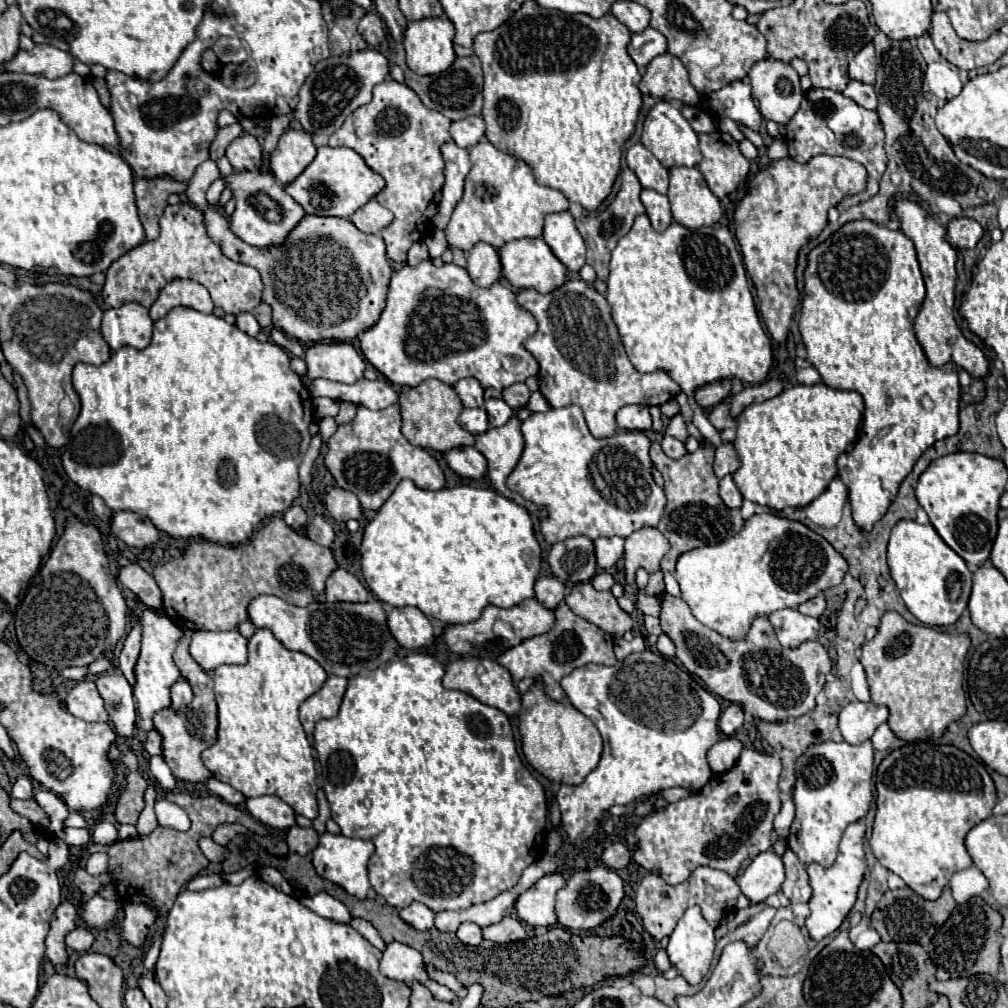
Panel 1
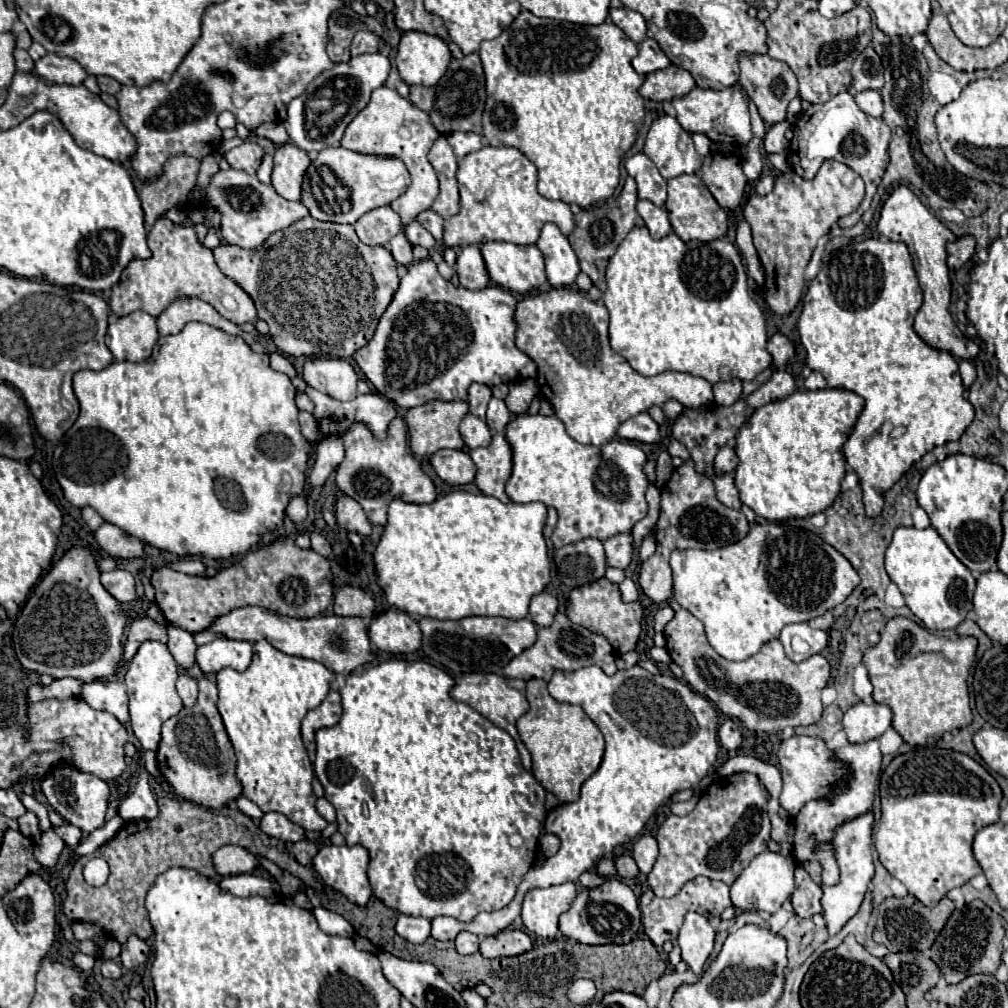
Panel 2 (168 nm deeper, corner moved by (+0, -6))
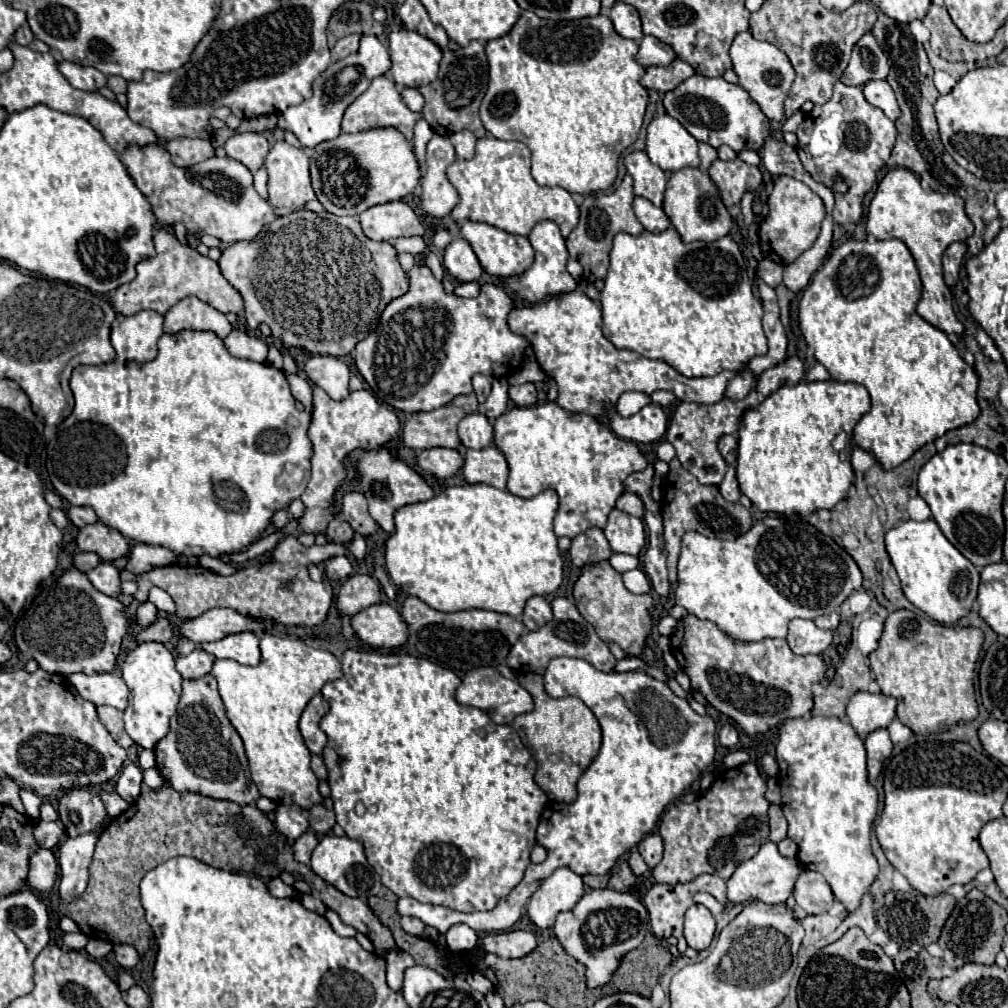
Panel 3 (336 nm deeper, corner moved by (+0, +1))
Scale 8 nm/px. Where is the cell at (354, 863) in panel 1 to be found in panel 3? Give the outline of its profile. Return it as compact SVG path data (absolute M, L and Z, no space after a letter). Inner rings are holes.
M326 834L320 838L318 846L312 852L312 870L324 878L328 884L336 886L340 892L344 892L346 896L354 896L360 900L366 900L368 896L374 896L380 892L382 882L380 876L370 868L366 856L364 856L364 848L358 840L352 840L348 836L334 836L334 834Z

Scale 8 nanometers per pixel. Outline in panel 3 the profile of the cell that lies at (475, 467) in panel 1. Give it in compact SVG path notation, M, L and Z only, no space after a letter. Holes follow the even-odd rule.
M428 448L418 454L418 464L436 478L450 478L462 470L464 458L454 448Z

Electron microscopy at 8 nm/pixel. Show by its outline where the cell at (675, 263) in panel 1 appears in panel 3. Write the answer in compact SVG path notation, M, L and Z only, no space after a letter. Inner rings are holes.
M674 228L660 234L648 230L642 230L640 236L616 234L600 300L604 336L616 348L638 352L650 360L662 360L688 378L714 376L722 370L740 370L752 356L764 356L768 352L762 332L762 302L752 292L746 258L730 236L716 242L684 244Z

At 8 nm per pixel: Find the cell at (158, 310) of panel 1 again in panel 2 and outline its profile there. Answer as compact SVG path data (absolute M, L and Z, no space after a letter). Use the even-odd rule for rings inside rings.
M196 297L176 299L156 321L158 321L160 335L180 333L184 329L184 325L190 321L208 323L228 335L238 335L238 337L244 335L244 331L238 325L224 319L212 305L208 305L206 301L196 299Z

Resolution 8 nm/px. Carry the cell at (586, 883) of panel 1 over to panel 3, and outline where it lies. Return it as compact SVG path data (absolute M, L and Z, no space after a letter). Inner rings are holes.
M610 888L588 890L572 910L560 912L554 924L554 936L564 944L564 950L586 966L588 988L604 986L612 978L616 964L620 964L620 956L636 948L646 930L648 910L644 904L630 892L616 892Z

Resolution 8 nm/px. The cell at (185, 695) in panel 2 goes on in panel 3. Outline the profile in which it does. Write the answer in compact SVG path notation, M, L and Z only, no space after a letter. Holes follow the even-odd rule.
M196 648L188 656L182 656L182 658L176 660L176 670L182 674L184 680L198 680L198 678L206 676L212 670L214 660L216 660L214 656L210 656L204 650Z

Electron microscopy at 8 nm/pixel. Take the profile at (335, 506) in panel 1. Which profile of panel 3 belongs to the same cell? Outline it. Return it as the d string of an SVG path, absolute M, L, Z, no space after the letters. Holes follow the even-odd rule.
M348 492L342 498L340 518L346 520L354 528L354 532L358 532L362 536L370 536L378 530L378 524L368 514L368 504L366 504L366 498L362 492Z

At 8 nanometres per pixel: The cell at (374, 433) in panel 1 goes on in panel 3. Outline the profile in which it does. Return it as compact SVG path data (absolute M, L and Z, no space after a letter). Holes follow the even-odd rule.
M392 440L380 446L378 450L362 450L356 448L348 454L348 458L354 462L358 470L358 484L368 500L368 510L370 516L378 522L378 526L386 532L394 530L394 510L404 506L404 504L414 504L414 502L424 502L434 496L432 488L424 482L424 478L414 472L406 462L402 462L398 456L392 456L392 446L396 446Z

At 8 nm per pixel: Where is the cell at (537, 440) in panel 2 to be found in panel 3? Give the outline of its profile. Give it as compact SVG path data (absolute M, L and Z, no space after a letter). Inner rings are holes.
M554 402L512 408L494 422L494 444L504 452L510 476L508 492L536 496L552 488L560 496L554 534L574 538L590 528L604 528L616 500L626 492L624 480L646 468L646 458L630 440L616 436L590 416L570 416Z

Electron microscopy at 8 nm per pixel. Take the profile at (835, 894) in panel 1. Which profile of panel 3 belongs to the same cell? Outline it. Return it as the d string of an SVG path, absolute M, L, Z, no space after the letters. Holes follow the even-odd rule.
M810 716L808 720L784 720L776 744L776 760L780 766L778 784L782 790L782 812L788 820L788 838L798 844L800 862L806 868L820 872L830 884L834 898L844 904L848 912L854 912L860 906L864 892L878 874L878 862L870 850L870 832L876 818L878 792L868 782L862 736L858 736L848 722L842 722L838 718Z

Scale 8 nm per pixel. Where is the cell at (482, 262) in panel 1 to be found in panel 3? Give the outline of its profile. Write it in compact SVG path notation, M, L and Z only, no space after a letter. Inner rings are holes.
M454 238L442 256L444 268L458 282L476 282L482 276L482 266L464 238Z

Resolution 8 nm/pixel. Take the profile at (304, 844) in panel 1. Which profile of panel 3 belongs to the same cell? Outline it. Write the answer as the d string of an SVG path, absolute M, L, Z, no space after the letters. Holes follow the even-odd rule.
M312 830L304 832L304 836L300 836L296 842L294 842L294 858L302 864L310 864L310 856L312 856L312 850L316 848L318 844L318 838Z

